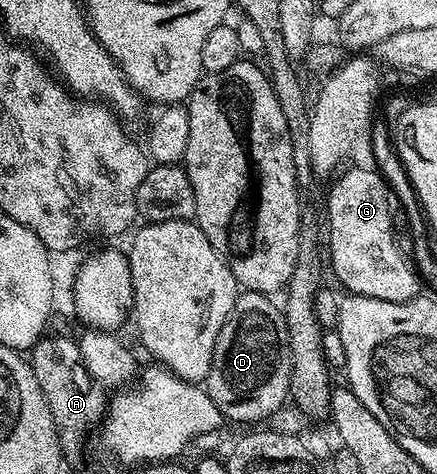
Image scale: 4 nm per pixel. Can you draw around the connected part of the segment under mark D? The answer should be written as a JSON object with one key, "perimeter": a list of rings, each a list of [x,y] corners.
{"perimeter":[[[240,291],[235,305],[217,334],[213,350],[213,362],[205,381],[207,397],[219,408],[219,413],[228,421],[255,426],[258,420],[271,418],[288,403],[291,390],[291,356],[287,343],[287,326],[280,305],[275,305],[270,295],[261,292]]]}

